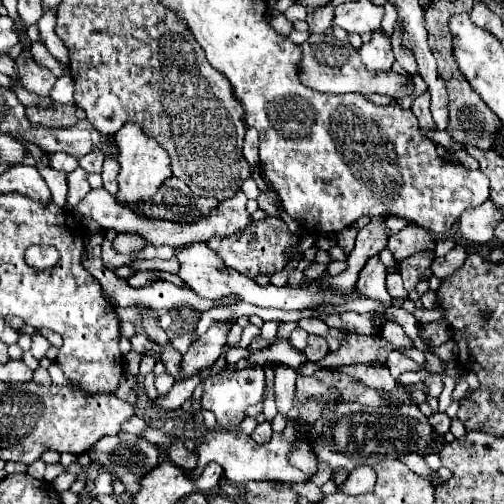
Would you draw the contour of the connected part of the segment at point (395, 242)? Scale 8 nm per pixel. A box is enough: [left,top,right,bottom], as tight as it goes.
[388,227,436,261]

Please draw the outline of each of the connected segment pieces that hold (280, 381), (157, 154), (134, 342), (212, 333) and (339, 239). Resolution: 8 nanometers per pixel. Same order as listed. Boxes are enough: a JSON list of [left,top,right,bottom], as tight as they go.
[[276,365,296,413],[114,123,172,209],[130,333,162,354],[180,325,228,379],[334,227,356,253]]

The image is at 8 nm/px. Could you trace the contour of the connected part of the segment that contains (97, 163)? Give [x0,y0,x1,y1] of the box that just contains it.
[79,151,104,174]

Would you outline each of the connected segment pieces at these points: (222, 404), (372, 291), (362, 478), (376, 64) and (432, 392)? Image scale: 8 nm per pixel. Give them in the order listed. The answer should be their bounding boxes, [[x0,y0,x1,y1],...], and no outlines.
[[202,367,264,429],[356,255,392,315],[342,467,376,495],[360,29,394,69],[424,375,442,397]]

